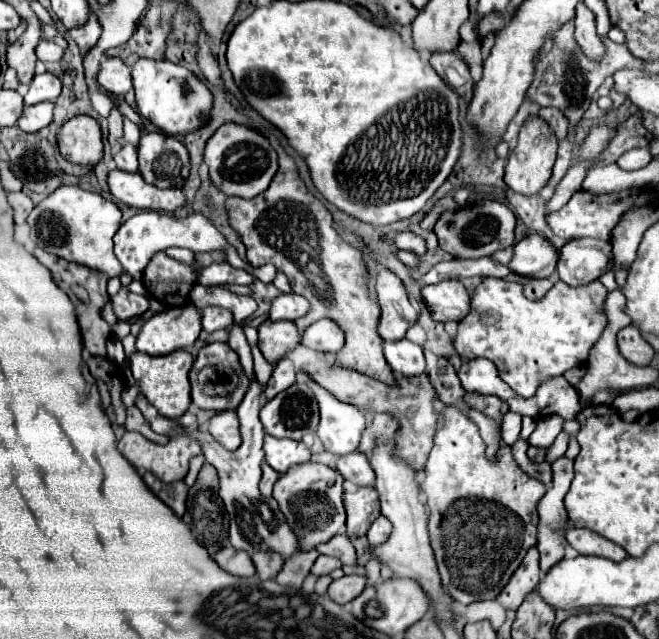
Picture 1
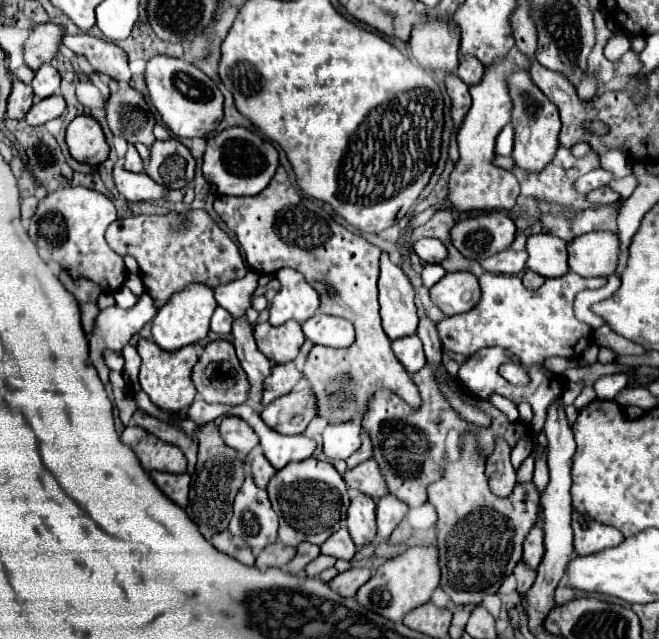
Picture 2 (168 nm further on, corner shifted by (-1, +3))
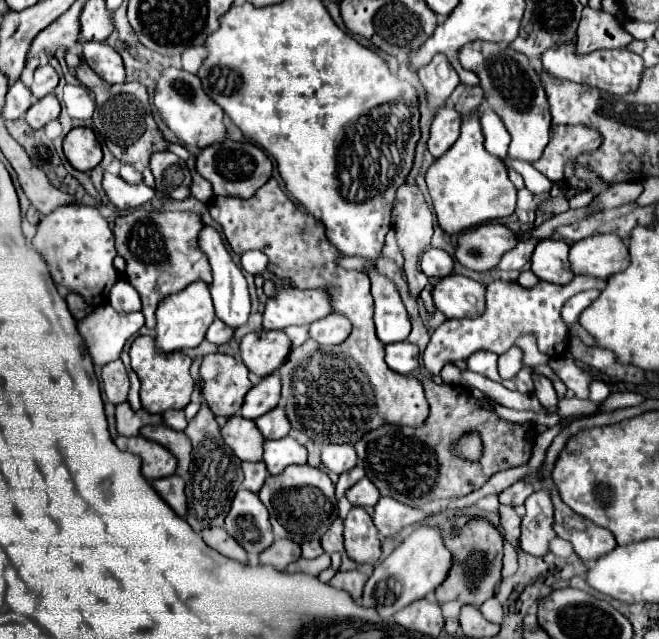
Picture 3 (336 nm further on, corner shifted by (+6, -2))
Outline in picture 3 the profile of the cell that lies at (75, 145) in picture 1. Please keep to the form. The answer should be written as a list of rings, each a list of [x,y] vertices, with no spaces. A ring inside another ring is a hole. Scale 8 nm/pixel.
[[[73,128],[63,140],[63,152],[69,164],[81,172],[93,170],[103,158],[101,146],[91,128]]]

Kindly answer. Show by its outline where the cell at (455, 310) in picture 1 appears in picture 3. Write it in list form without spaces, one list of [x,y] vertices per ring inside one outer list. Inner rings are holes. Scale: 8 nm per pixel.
[[[449,274],[433,288],[433,302],[445,318],[477,318],[485,310],[485,286],[467,276]]]

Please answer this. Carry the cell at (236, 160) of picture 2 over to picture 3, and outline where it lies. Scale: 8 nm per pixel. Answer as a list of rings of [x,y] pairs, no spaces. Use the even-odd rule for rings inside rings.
[[[223,140],[219,144],[203,148],[195,164],[197,174],[201,174],[207,182],[213,184],[213,192],[217,196],[237,196],[237,198],[251,198],[271,178],[271,168],[273,168],[271,160],[259,146],[251,142],[233,142],[233,140]]]

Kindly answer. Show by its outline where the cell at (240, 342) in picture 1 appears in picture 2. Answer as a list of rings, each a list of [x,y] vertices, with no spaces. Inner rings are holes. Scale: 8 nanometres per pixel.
[[[250,269],[246,273],[246,277],[236,279],[234,283],[216,287],[214,295],[216,295],[218,305],[224,307],[226,311],[230,311],[232,317],[244,315],[246,309],[250,307],[250,297],[252,297],[252,293],[258,287],[258,277],[260,277],[260,273],[256,273],[256,271]]]

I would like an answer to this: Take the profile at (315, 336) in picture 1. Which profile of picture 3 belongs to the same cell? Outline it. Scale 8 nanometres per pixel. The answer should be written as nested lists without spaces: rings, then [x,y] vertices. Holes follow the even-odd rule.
[[[329,314],[309,326],[309,336],[321,346],[341,344],[351,334],[351,322],[341,314]]]

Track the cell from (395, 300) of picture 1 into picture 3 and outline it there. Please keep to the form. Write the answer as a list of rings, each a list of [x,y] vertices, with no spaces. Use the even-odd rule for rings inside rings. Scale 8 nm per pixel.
[[[344,256],[337,263],[348,270],[361,270],[371,280],[371,294],[375,300],[375,328],[377,338],[383,344],[403,342],[411,332],[411,322],[399,290],[391,278],[379,272],[373,260],[363,260],[360,257]]]

